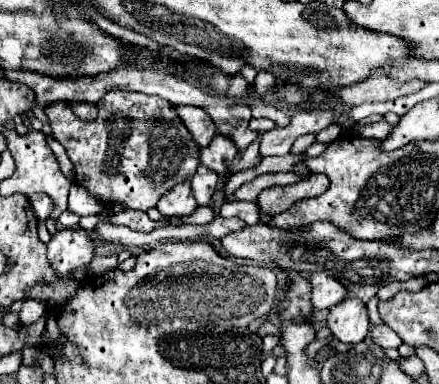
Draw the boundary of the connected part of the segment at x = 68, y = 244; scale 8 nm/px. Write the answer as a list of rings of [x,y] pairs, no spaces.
[[[64,228],[48,242],[48,262],[58,278],[70,276],[76,268],[88,268],[94,258],[94,240],[82,228]]]

